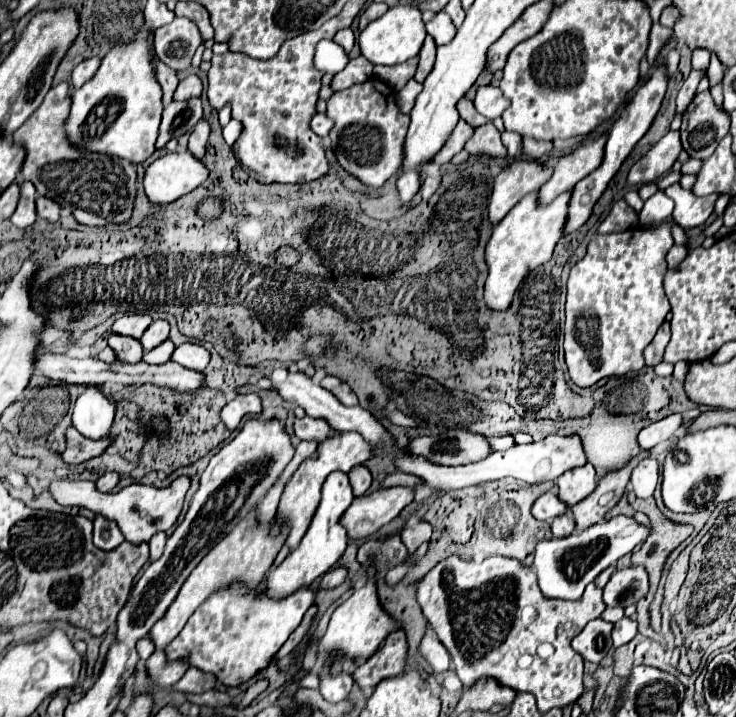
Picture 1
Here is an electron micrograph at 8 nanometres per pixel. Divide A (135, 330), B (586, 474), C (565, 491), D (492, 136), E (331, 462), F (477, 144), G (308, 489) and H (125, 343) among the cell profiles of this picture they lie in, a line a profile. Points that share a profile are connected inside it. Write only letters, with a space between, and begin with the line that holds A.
A
B C
D F
E G
H

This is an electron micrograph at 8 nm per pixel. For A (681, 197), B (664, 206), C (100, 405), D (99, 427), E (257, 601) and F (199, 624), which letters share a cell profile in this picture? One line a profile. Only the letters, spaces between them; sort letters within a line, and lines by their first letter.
A
B
C D
E F

